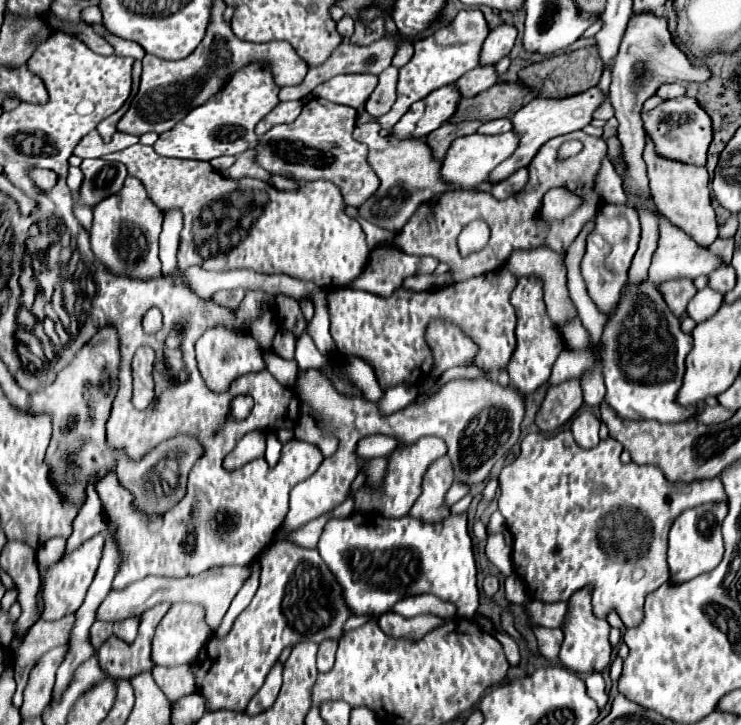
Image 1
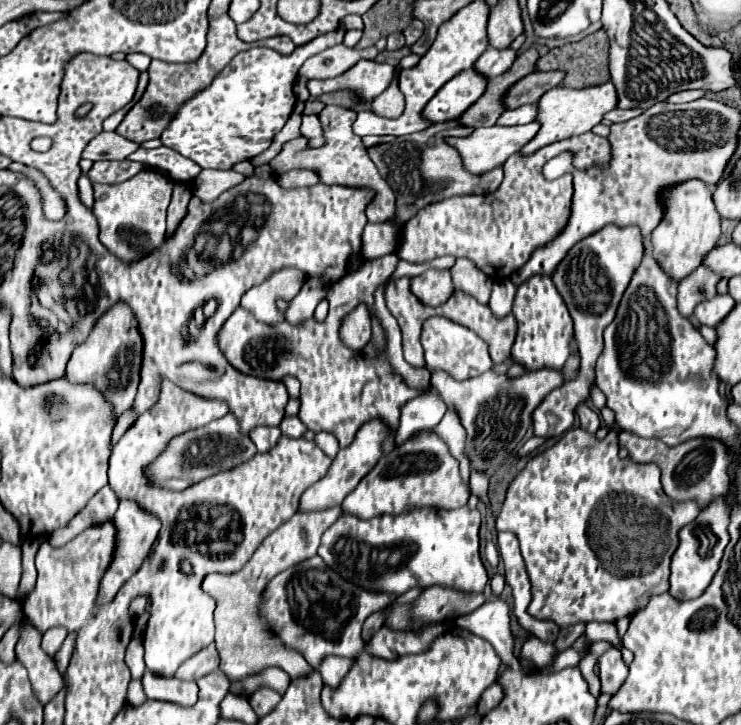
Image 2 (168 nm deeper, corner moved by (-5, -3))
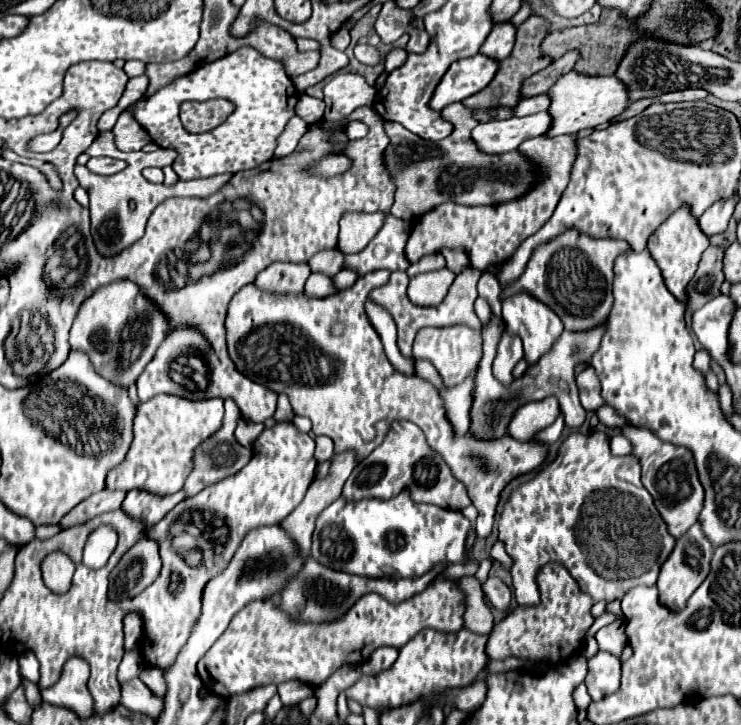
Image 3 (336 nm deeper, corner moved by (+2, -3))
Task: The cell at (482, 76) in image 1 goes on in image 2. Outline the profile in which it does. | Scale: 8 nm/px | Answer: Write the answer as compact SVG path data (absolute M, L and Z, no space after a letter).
M488 46L486 52L474 64L474 68L478 72L482 72L486 78L494 78L494 76L506 72L512 66L512 62L516 60L516 54L518 52L512 50L512 48L492 48L492 46Z

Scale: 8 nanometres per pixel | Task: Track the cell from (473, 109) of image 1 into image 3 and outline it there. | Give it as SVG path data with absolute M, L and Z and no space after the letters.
M567 52L565 56L561 56L559 60L551 62L545 70L529 76L523 86L521 86L521 96L523 98L531 98L531 96L539 96L539 94L545 94L555 82L559 76L567 74L573 70L573 64L577 62L577 52Z

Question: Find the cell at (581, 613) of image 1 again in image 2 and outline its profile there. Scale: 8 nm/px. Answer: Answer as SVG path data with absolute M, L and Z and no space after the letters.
M608 650L598 660L598 676L602 682L604 694L616 694L628 676L628 666L624 664L620 650Z

